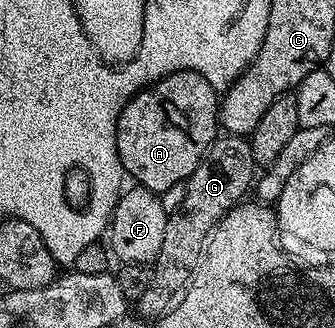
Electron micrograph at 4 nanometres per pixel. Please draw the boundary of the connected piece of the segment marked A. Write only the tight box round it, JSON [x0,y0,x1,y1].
[116,70,220,196]

